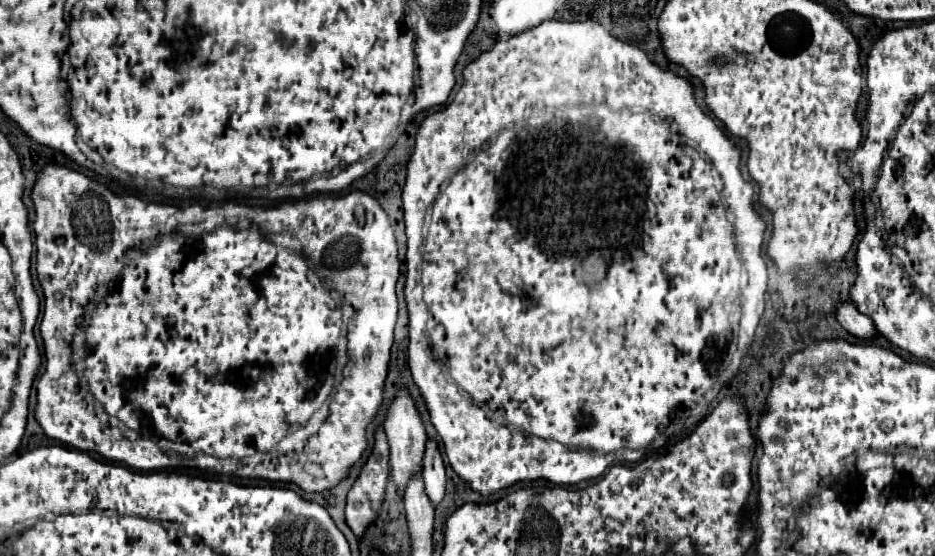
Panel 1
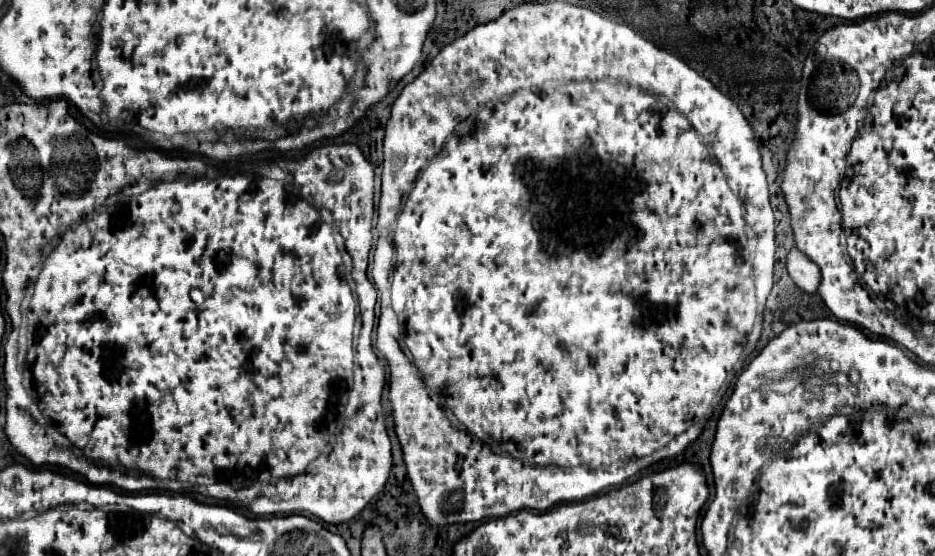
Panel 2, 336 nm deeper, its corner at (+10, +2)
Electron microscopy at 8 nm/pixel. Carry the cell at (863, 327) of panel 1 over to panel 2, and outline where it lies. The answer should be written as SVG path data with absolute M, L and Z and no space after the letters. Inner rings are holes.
M793 249L787 255L787 271L791 275L791 279L795 281L795 285L799 289L803 289L809 295L817 293L819 287L819 267L801 251Z

